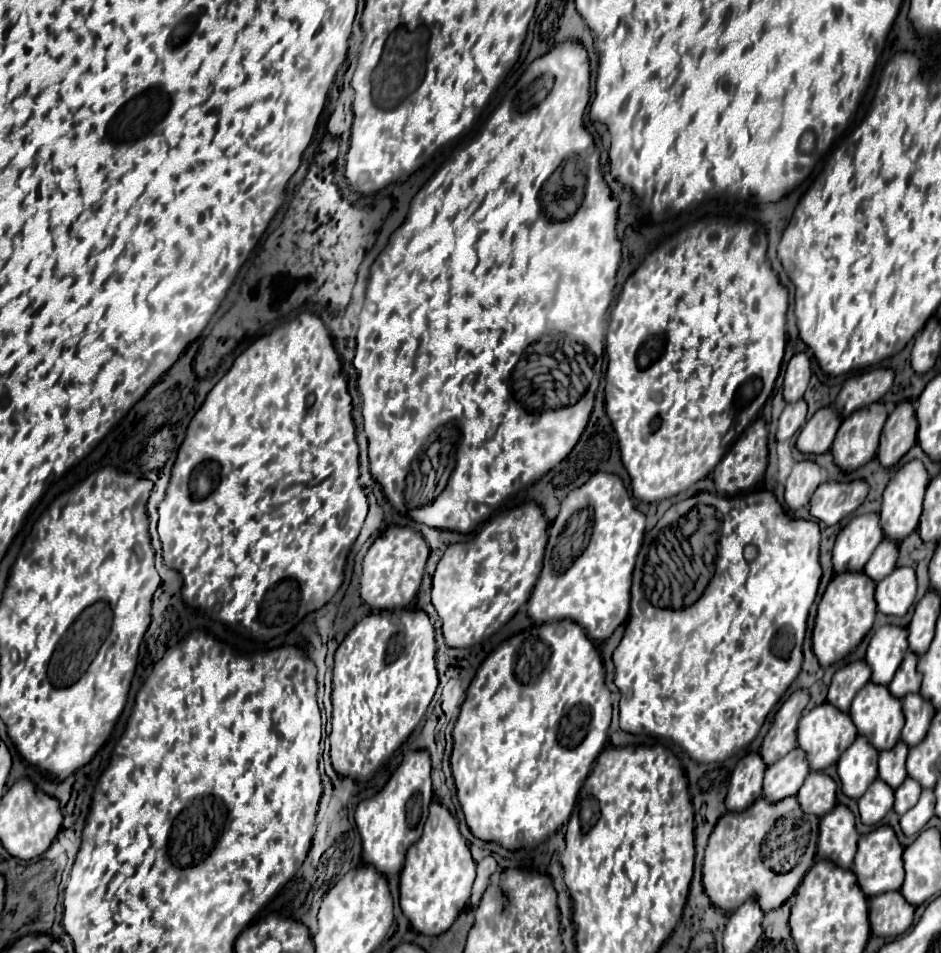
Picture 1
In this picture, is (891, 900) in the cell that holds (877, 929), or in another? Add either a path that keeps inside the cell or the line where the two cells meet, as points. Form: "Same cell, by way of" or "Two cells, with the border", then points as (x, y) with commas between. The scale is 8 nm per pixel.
Same cell, by way of (882, 929), (892, 909)

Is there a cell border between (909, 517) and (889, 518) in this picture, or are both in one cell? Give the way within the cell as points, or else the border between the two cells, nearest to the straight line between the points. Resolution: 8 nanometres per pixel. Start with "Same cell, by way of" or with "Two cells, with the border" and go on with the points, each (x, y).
Same cell, by way of (899, 515)

